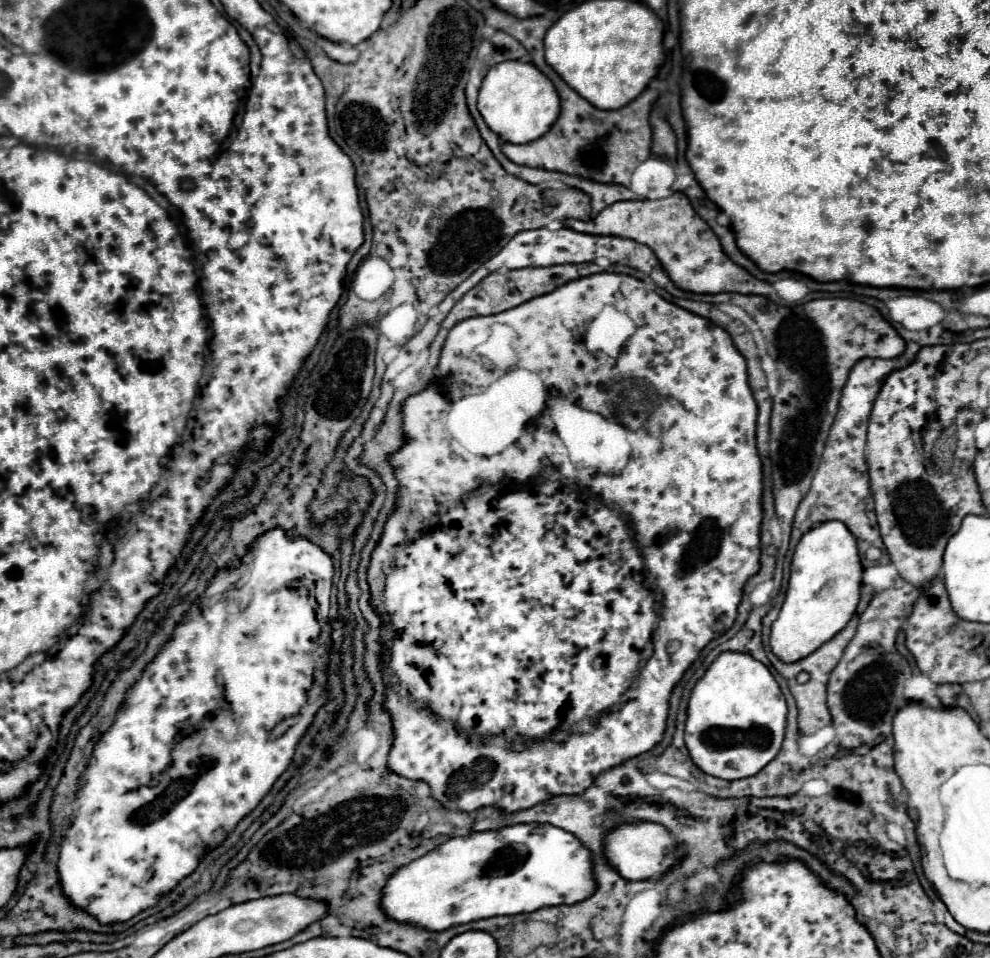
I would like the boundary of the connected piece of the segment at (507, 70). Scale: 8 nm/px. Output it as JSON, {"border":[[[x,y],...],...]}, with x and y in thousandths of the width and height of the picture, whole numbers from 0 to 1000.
{"border":[[[510,63],[498,69],[488,81],[484,94],[484,117],[492,132],[516,150],[532,150],[538,144],[546,144],[565,119],[565,98],[557,84],[542,73],[536,65]]]}

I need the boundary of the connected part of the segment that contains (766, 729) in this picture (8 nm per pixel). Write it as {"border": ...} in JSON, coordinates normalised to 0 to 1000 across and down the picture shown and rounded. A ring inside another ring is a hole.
{"border":[[[728,681],[698,720],[692,779],[700,795],[730,814],[755,812],[771,804],[789,783],[795,735],[781,704],[757,683]]]}

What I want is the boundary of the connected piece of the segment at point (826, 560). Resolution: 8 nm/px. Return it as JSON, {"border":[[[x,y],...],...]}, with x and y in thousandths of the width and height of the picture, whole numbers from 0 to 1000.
{"border":[[[831,545],[811,557],[801,576],[793,628],[779,653],[777,672],[781,683],[791,691],[805,691],[852,658],[868,630],[870,599],[866,564],[849,545]]]}

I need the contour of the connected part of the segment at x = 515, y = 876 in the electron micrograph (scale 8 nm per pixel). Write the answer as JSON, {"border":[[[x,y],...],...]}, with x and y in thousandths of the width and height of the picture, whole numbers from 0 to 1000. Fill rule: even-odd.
{"border":[[[518,860],[518,862],[510,862],[506,866],[498,866],[498,868],[478,868],[472,873],[464,873],[464,875],[456,875],[452,879],[447,879],[445,883],[437,885],[435,889],[431,889],[429,894],[401,906],[389,921],[389,925],[385,927],[385,939],[383,946],[389,952],[389,956],[393,960],[399,960],[403,965],[413,965],[413,967],[421,967],[421,969],[429,969],[433,973],[445,973],[452,971],[456,967],[462,965],[472,965],[472,962],[480,962],[480,960],[488,960],[488,958],[496,958],[496,956],[514,956],[514,954],[534,954],[540,952],[548,946],[565,946],[565,944],[581,944],[587,942],[591,937],[595,937],[595,933],[599,933],[599,900],[595,900],[595,887],[591,887],[591,883],[587,883],[587,879],[583,879],[583,875],[579,875],[579,871],[555,862],[555,860]]]}

